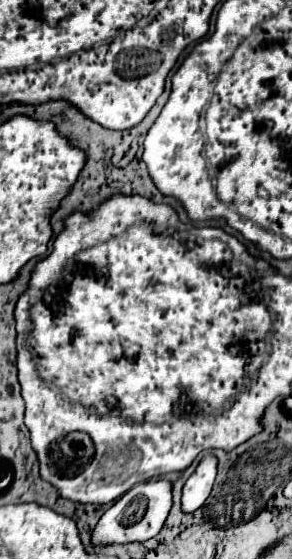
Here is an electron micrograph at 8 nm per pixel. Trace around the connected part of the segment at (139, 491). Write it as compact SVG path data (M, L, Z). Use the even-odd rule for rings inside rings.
M148 481L138 483L130 491L126 491L98 521L92 543L130 543L130 541L146 541L158 535L162 529L168 511L172 507L172 483L170 481Z

